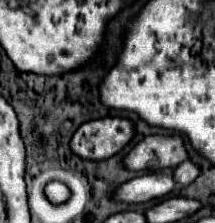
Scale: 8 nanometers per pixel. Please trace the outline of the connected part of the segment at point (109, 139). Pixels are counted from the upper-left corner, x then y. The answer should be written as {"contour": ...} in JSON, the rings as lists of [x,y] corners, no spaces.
{"contour":[[[105,117],[83,123],[71,137],[71,151],[81,159],[101,161],[119,153],[133,137],[133,125],[127,119]]]}

